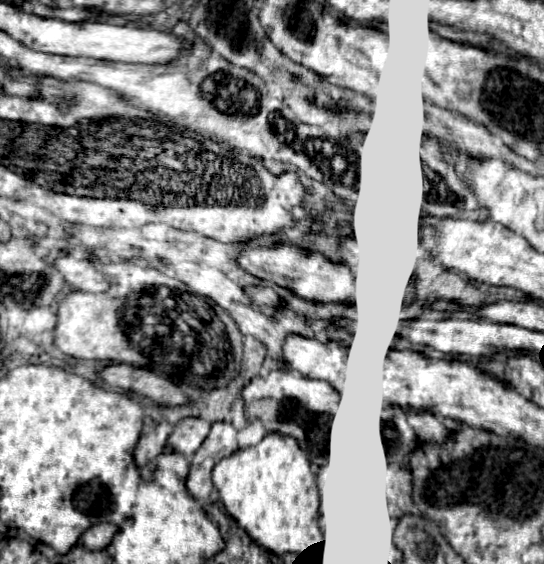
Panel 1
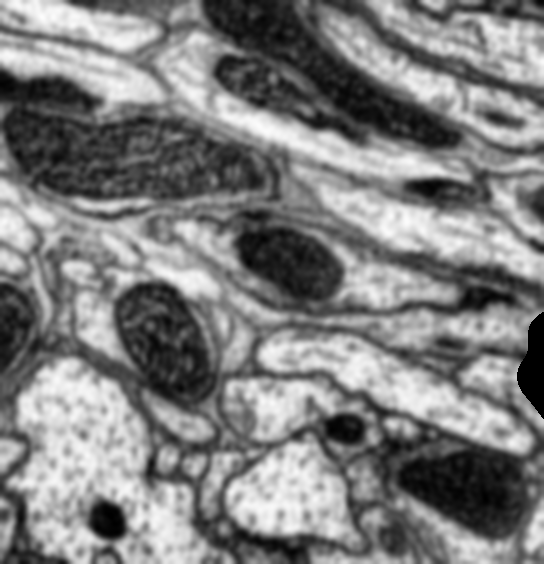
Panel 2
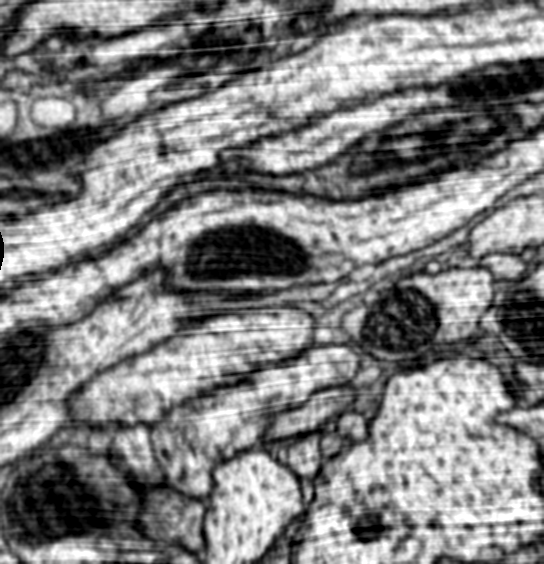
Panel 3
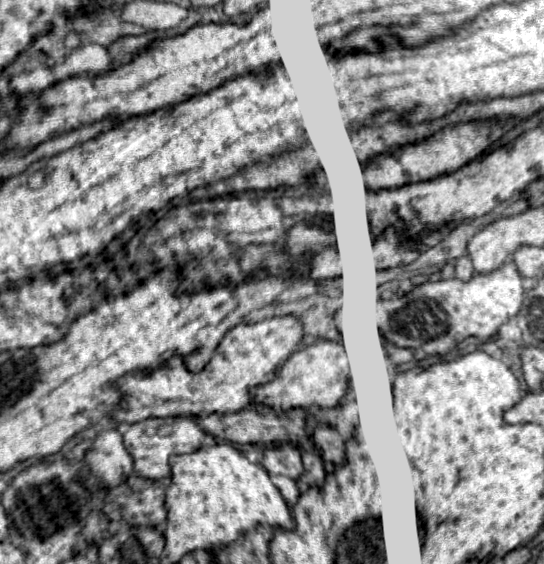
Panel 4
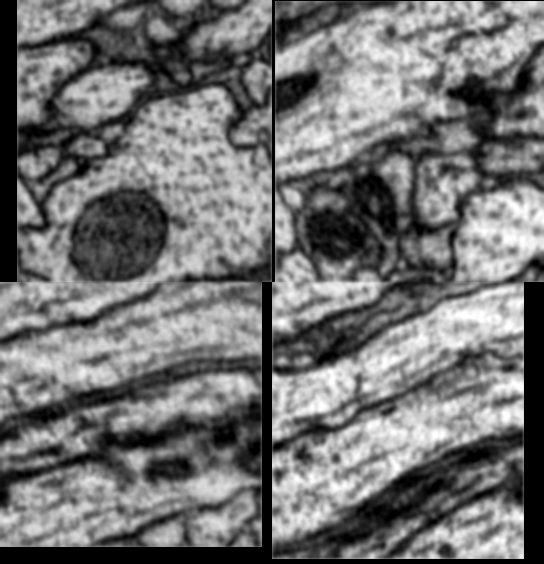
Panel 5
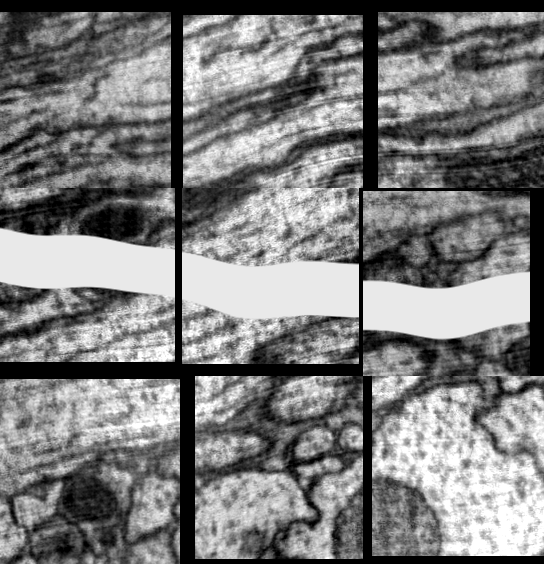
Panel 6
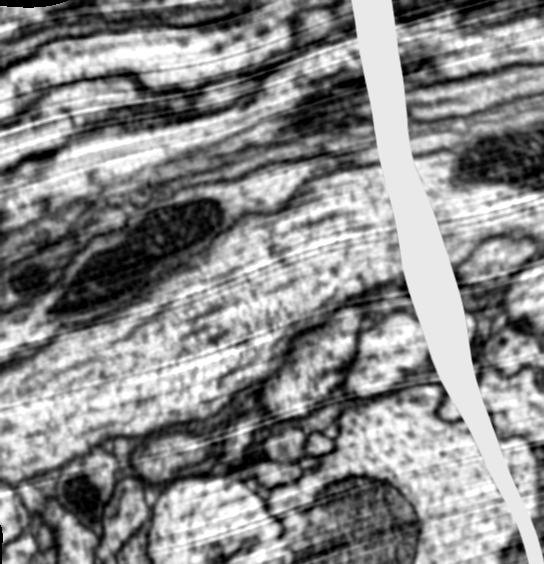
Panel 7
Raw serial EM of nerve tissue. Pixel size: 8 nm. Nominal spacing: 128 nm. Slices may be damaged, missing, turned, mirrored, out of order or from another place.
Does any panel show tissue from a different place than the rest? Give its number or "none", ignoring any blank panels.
none

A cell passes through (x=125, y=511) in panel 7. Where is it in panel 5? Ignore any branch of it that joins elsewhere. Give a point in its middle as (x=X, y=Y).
(x=442, y=180)

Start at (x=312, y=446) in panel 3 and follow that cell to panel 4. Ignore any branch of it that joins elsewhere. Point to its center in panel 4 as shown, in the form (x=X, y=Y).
(x=286, y=460)

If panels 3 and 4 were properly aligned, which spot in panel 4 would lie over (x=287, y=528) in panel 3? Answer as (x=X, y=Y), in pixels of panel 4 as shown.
(x=272, y=531)

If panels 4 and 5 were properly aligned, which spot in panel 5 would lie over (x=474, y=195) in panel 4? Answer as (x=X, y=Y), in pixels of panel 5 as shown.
(x=195, y=463)

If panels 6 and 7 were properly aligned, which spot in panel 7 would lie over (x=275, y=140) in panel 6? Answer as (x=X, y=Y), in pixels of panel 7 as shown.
(x=237, y=157)

